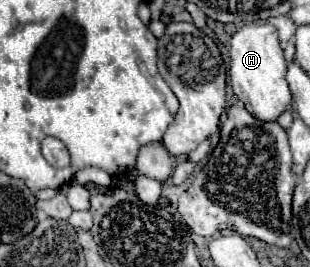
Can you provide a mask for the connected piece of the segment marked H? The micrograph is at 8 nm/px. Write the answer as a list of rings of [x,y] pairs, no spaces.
[[[269,23],[245,25],[237,33],[233,33],[229,45],[231,45],[229,75],[231,75],[231,81],[243,89],[249,111],[253,113],[253,117],[257,117],[261,121],[277,121],[277,117],[283,111],[291,109],[291,101],[293,101],[287,81],[285,81],[287,61],[283,57],[283,49],[279,45],[277,29]]]

